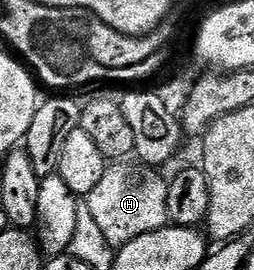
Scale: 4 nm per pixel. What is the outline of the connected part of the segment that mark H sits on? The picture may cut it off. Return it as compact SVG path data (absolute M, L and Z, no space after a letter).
M112 165L109 166L108 170L104 172L104 176L102 177L102 181L98 181L98 186L94 188L93 191L86 197L86 206L90 209L90 213L94 217L94 222L102 228L102 233L106 236L106 241L112 246L113 249L119 249L127 245L130 241L134 241L134 237L142 237L142 233L154 233L158 229L162 229L163 227L169 226L168 214L166 213L166 193L168 192L168 184L162 178L159 179L159 174L156 173L148 173L152 175L143 175L140 171L131 171L128 168L128 165Z

